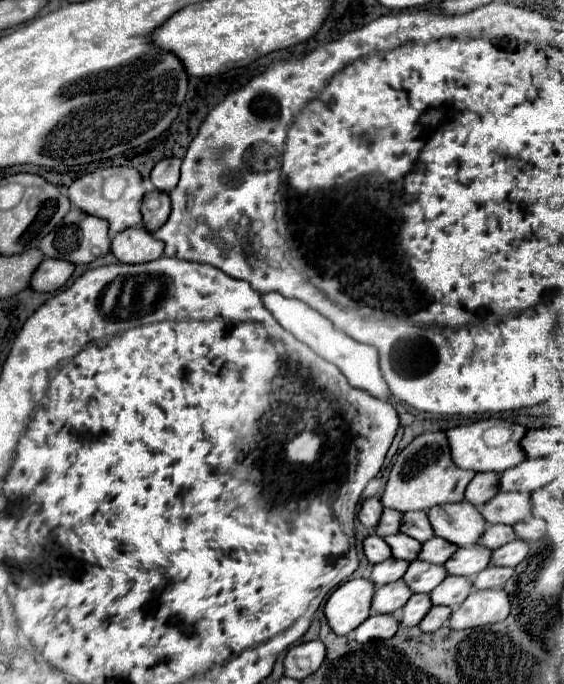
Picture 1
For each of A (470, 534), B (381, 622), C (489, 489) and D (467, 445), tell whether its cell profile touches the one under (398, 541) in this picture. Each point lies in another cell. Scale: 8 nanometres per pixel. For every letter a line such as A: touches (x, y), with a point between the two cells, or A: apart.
A: apart
B: apart
C: apart
D: apart

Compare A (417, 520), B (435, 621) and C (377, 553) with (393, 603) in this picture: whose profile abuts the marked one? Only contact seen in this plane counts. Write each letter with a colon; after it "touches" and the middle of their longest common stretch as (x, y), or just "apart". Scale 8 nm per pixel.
A: apart
B: apart
C: apart

